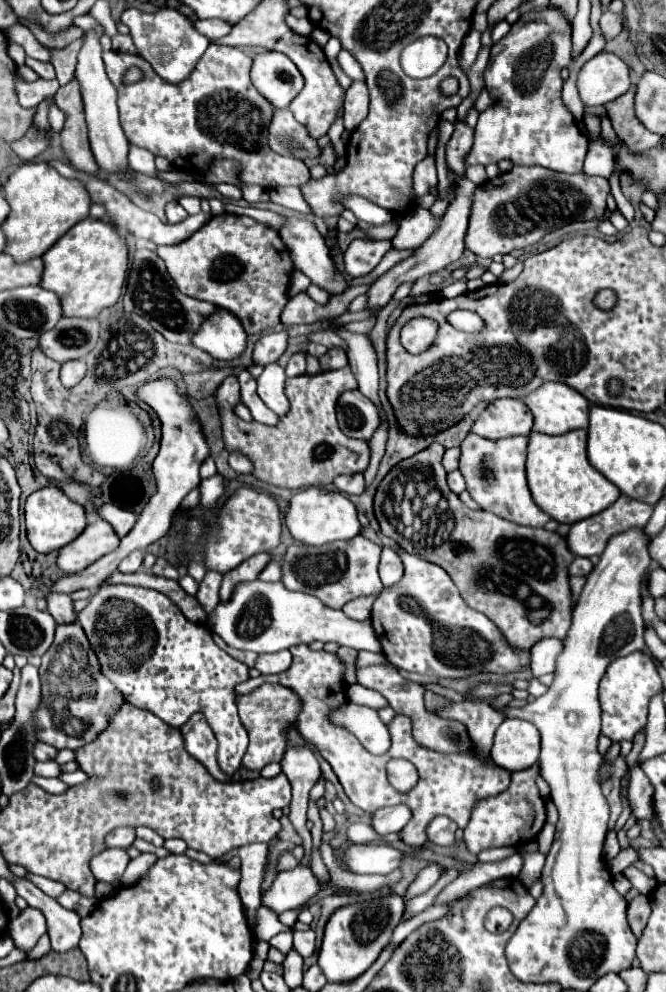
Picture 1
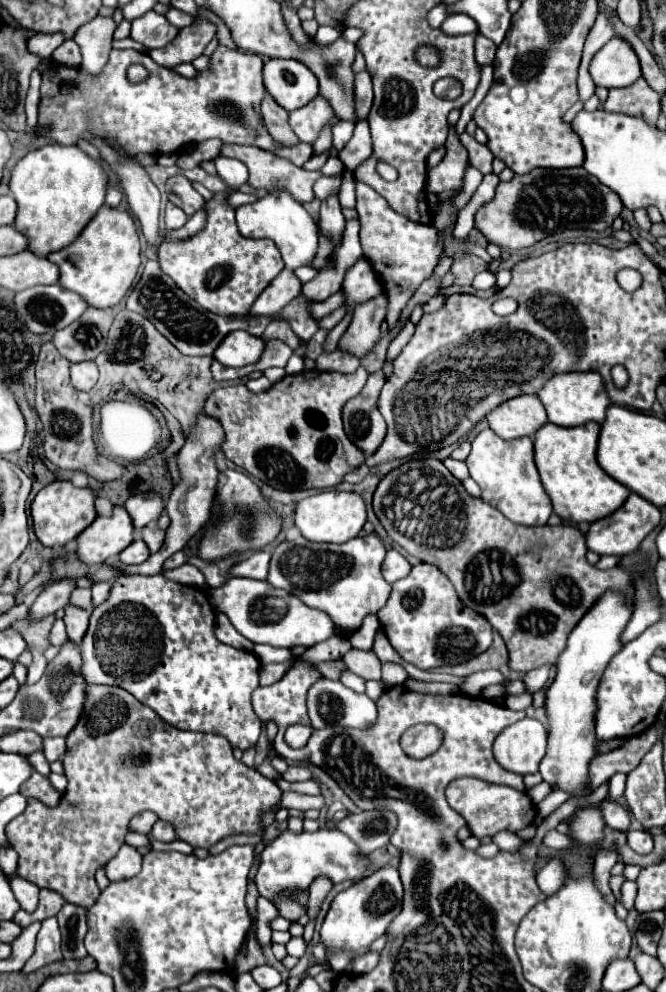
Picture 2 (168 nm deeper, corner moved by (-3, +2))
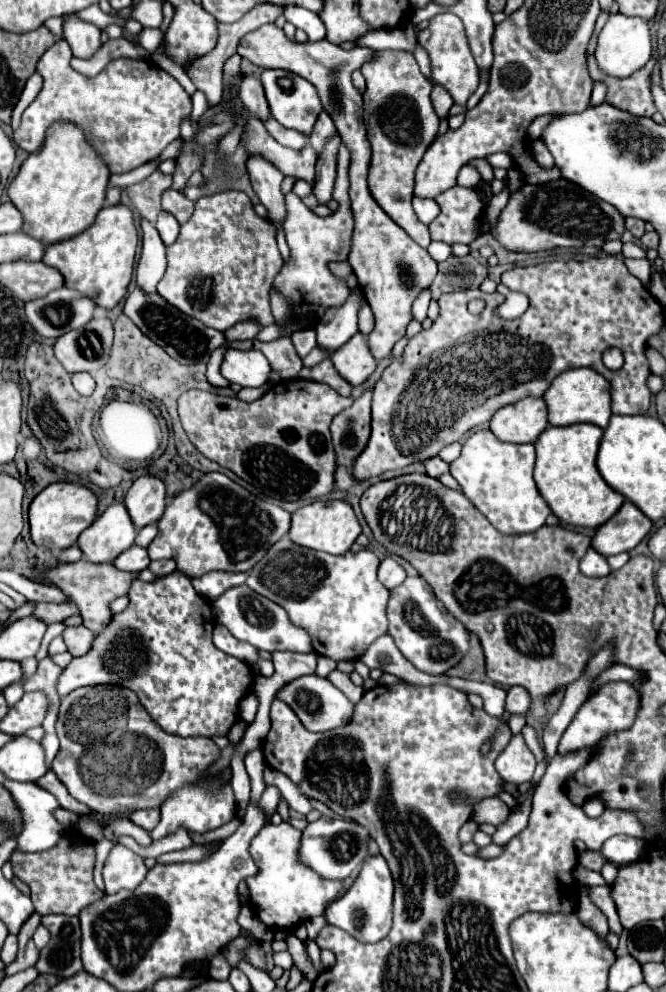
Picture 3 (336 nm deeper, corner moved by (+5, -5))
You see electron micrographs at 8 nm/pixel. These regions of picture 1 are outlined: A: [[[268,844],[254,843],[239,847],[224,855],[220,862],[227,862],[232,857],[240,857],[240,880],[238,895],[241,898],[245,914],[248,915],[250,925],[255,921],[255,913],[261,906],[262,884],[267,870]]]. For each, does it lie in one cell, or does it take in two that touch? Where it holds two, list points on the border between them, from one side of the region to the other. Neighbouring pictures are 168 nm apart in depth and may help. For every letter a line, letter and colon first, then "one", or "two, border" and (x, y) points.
A: one

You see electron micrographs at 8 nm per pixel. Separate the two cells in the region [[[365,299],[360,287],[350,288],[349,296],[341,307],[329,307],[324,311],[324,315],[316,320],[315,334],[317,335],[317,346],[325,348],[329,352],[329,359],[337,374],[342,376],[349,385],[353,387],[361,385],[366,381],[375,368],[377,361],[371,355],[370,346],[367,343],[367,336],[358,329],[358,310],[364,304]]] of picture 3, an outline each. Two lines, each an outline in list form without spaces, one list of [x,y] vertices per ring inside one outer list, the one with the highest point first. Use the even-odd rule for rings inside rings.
[[[356,287],[349,289],[349,296],[341,307],[327,308],[313,327],[317,335],[317,346],[332,353],[355,336],[359,332],[358,310],[364,302],[363,292],[360,287]]]
[[[357,332],[337,351],[329,353],[329,359],[337,374],[353,387],[361,385],[377,368],[377,361],[371,355],[367,340],[365,334]]]

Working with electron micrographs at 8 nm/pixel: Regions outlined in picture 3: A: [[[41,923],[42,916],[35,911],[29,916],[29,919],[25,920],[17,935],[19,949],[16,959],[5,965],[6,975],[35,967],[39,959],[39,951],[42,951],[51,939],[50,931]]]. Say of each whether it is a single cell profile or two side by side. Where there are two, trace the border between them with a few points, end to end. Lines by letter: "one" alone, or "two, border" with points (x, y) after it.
A: two, border (41, 925), (32, 934), (33, 943), (39, 950)

